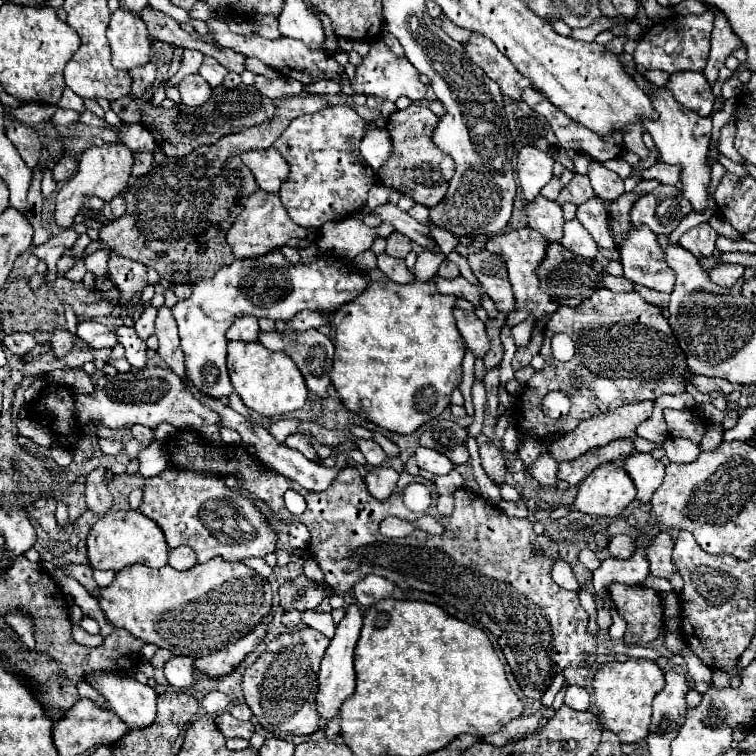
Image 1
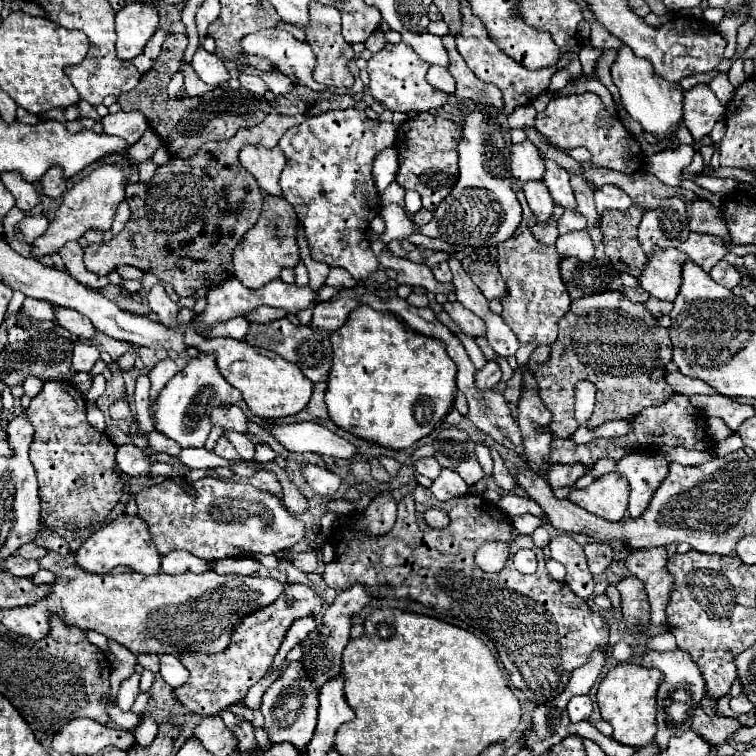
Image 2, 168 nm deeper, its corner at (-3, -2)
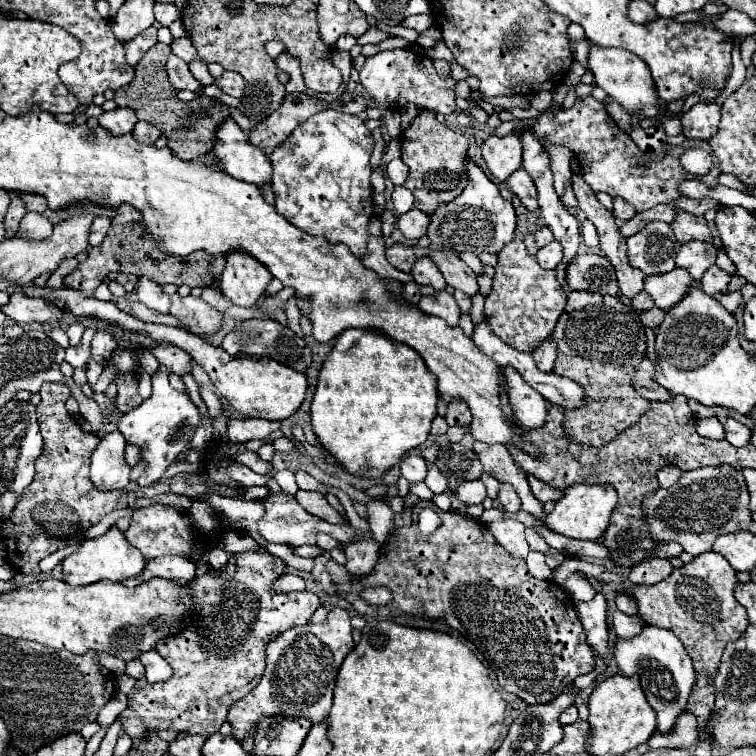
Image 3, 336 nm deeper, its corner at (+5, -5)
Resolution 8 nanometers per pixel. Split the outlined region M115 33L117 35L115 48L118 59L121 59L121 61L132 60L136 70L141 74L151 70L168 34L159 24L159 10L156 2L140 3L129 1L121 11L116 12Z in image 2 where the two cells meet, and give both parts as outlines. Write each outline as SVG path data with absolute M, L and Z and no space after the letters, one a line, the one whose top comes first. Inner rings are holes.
M128 1L115 16L117 35L115 48L118 59L131 61L139 55L159 26L159 10L156 2Z
M160 25L159 28L156 28L152 38L146 43L146 46L144 46L144 50L132 59L133 65L141 74L151 70L152 65L156 62L156 58L158 58L158 54L163 46L164 40L166 40L167 34L168 32L164 31L162 25Z

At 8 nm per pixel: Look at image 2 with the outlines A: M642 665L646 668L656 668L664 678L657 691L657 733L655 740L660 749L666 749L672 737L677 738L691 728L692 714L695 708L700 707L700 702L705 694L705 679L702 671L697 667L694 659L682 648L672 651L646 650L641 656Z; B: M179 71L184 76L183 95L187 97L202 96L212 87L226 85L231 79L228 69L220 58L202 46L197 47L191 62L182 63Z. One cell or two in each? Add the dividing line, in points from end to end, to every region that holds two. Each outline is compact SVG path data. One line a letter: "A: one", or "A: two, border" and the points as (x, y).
A: one
B: two, border (191, 62), (192, 69), (211, 87)

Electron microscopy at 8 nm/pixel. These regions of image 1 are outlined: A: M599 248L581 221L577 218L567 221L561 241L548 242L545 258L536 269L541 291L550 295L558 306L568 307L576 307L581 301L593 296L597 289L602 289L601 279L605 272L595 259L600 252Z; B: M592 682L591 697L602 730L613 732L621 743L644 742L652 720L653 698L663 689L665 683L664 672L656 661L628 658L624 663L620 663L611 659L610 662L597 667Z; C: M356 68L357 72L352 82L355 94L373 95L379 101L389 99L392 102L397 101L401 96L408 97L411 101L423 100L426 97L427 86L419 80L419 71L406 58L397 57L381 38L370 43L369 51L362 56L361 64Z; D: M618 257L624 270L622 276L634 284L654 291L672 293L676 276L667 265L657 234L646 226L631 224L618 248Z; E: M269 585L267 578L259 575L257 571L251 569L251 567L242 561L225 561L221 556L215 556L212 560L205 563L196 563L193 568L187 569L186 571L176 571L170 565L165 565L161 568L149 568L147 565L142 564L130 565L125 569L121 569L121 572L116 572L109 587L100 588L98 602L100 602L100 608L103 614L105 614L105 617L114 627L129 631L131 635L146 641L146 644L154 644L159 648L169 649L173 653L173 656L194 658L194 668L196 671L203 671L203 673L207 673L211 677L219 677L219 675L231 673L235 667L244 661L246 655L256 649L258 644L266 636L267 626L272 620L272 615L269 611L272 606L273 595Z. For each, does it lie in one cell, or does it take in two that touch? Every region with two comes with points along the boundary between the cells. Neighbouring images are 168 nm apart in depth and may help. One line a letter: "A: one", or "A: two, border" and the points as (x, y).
A: two, border (560, 241), (576, 256), (593, 258), (595, 260)
B: one
C: one
D: one
E: two, border (269, 614), (236, 641), (223, 646), (215, 652), (204, 654), (194, 659)

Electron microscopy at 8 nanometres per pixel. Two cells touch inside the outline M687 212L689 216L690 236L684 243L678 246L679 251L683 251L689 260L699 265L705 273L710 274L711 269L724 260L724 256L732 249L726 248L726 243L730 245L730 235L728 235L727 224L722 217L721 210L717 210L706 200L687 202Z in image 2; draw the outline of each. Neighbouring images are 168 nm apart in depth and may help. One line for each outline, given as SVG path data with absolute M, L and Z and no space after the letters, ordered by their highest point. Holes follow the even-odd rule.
M706 200L687 202L690 232L714 234L722 237L730 245L727 224L721 210L717 210Z
M690 232L688 239L685 239L678 249L708 274L732 250L726 248L722 237L698 232Z

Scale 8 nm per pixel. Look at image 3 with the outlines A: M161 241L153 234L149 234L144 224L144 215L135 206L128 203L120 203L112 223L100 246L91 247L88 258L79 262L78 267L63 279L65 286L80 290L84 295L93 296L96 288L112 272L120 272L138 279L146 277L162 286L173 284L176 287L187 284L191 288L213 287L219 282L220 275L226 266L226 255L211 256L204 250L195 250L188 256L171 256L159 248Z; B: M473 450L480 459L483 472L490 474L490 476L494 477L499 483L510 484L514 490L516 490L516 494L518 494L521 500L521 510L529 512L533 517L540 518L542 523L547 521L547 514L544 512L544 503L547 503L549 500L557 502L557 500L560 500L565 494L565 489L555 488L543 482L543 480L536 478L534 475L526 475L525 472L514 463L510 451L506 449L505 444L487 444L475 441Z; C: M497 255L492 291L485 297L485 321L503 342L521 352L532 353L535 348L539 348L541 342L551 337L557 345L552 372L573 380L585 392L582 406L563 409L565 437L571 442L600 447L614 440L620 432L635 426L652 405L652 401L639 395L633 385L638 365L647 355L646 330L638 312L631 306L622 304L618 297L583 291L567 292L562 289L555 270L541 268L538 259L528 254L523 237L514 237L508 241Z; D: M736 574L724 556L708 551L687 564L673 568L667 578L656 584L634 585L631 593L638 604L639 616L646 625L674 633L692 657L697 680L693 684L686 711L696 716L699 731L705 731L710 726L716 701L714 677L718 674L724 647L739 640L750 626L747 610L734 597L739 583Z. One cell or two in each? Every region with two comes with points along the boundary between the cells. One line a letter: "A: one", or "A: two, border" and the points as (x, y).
A: one
B: two, border (527, 475), (531, 492), (543, 503)
C: two, border (568, 292), (566, 294), (565, 306), (552, 329), (551, 336)
D: one

